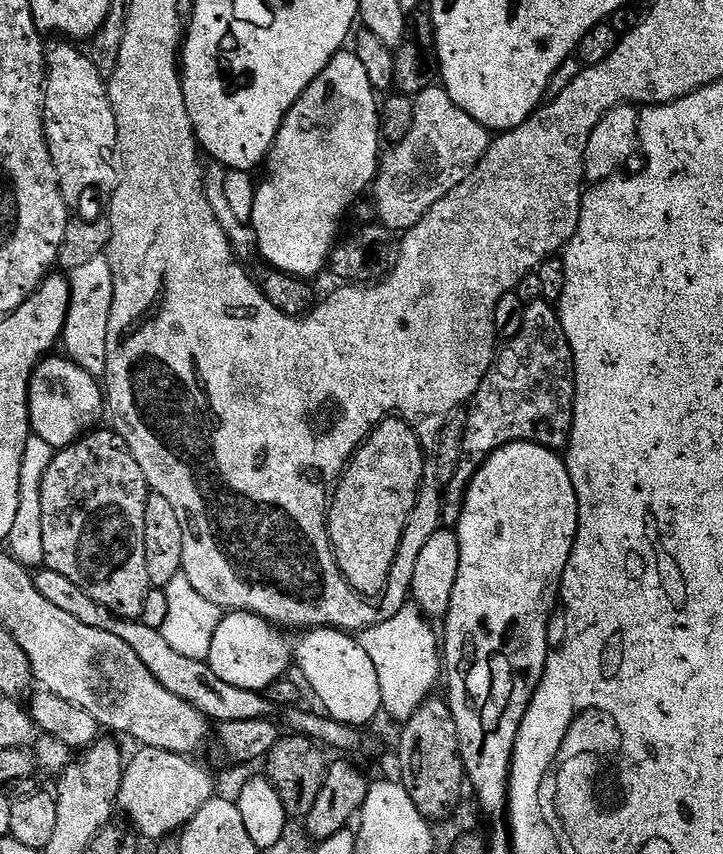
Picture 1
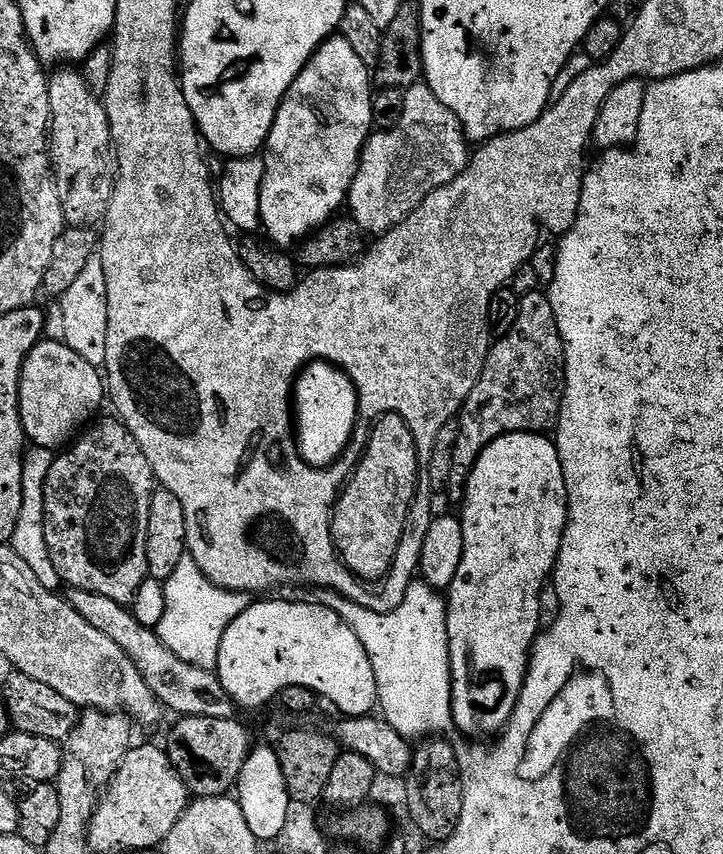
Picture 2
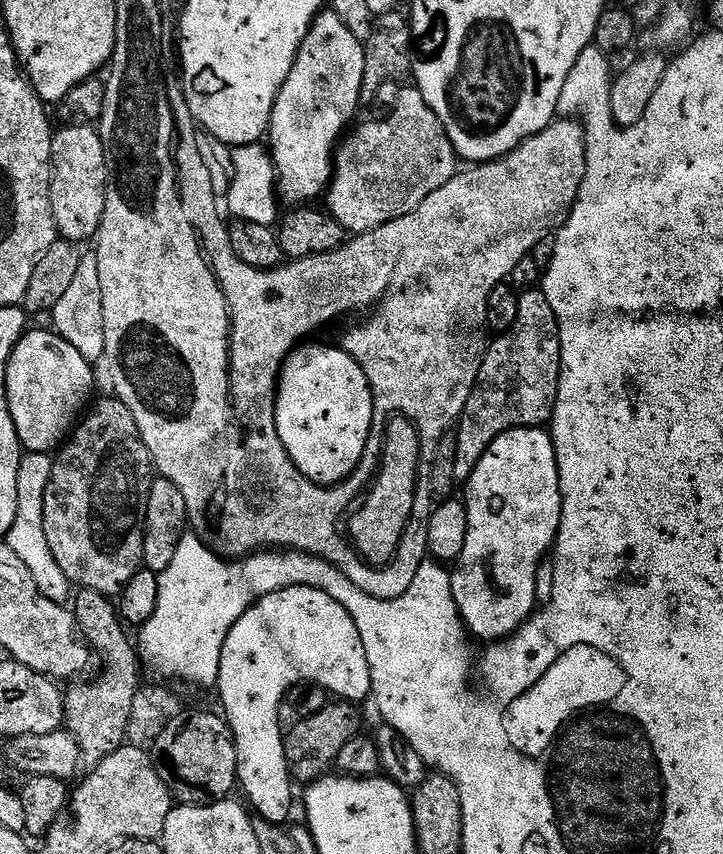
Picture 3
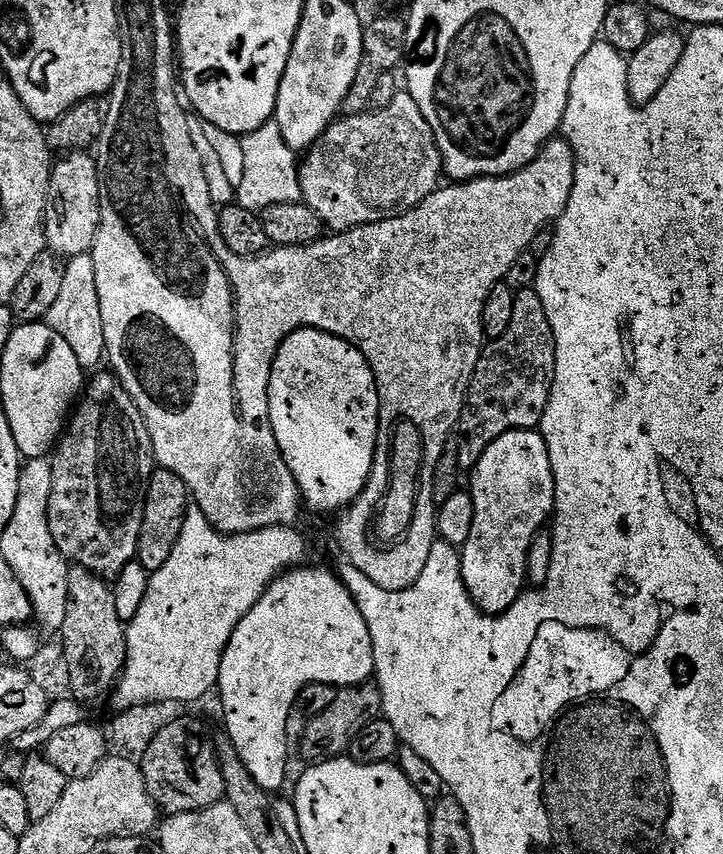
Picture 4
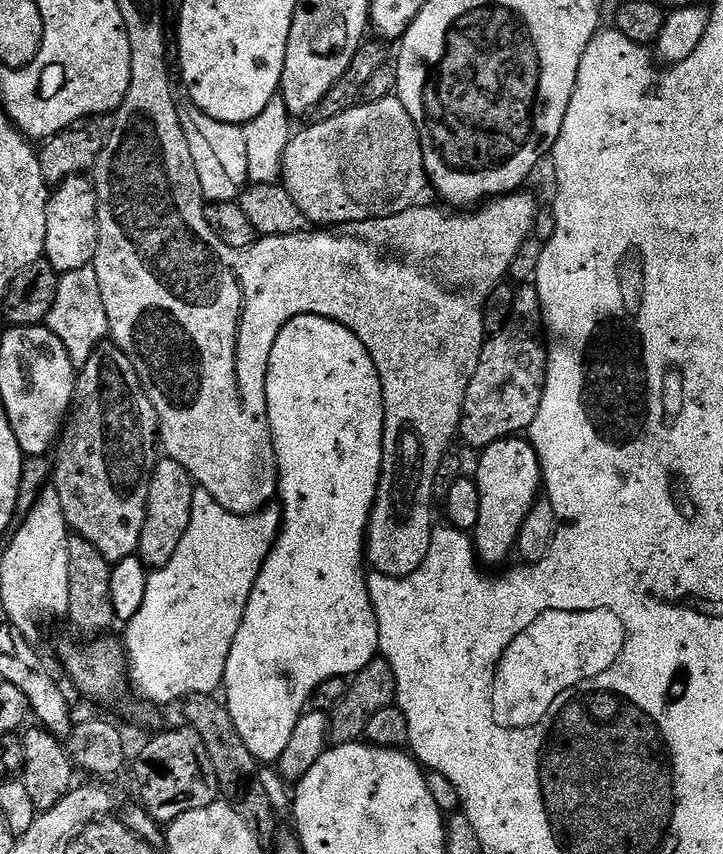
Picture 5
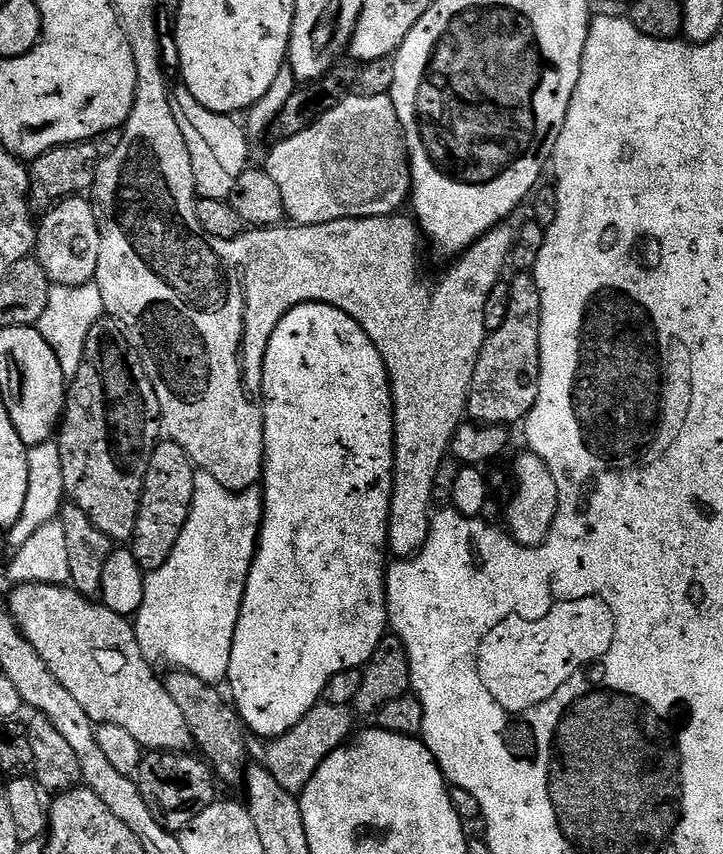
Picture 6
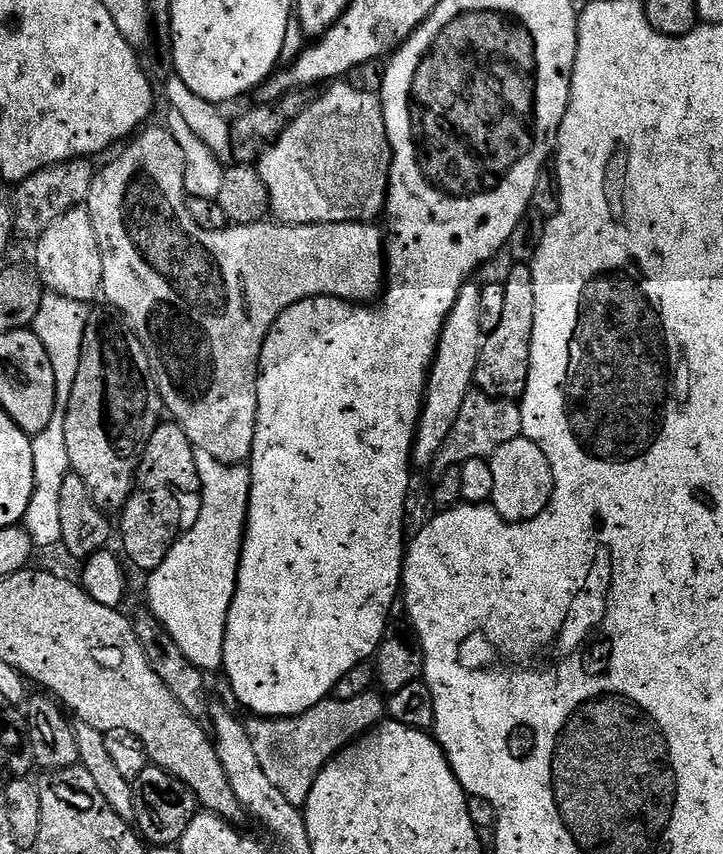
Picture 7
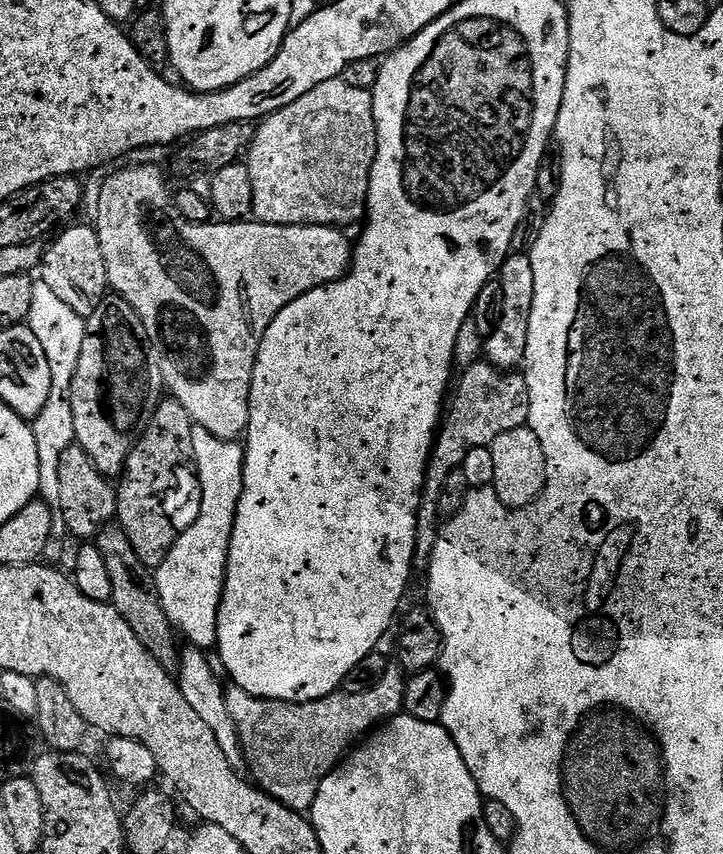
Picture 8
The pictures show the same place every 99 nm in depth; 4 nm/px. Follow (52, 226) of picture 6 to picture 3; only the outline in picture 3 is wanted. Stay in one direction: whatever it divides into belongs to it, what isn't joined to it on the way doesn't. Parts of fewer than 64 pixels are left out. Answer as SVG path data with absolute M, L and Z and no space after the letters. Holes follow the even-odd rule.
M72 122L69 128L55 129L52 138L52 189L50 202L54 210L54 222L61 240L68 240L71 244L83 245L84 240L91 241L102 226L102 218L106 210L106 194L110 187L110 173L108 171L108 155L99 131L92 128L88 122Z

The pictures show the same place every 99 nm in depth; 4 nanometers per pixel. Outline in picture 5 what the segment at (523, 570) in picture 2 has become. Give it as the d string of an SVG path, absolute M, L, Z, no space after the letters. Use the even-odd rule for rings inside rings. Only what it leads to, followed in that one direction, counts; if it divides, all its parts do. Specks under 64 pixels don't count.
M509 438L494 442L479 453L474 479L478 486L478 522L474 529L474 547L479 563L500 564L517 547L519 532L527 515L542 496L540 459L531 439Z

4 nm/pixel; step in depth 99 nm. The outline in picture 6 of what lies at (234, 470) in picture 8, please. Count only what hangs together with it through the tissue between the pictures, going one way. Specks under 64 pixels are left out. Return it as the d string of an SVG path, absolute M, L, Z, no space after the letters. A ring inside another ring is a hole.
M197 471L194 478L194 498L190 514L170 558L158 570L144 578L142 606L134 617L138 646L149 662L165 660L173 669L189 672L213 686L227 677L230 650L234 646L234 630L242 610L252 560L256 557L256 542L260 538L260 523L264 520L264 494L259 487L244 492L226 490L210 474Z

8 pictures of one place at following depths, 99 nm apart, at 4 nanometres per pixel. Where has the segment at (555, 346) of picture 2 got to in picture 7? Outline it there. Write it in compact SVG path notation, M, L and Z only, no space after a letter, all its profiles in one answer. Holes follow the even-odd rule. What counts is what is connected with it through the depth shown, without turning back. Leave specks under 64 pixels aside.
M513 263L511 267L508 277L503 277L502 280L506 290L506 298L502 302L502 322L498 325L498 330L485 335L484 345L480 348L474 384L487 396L497 396L499 400L515 401L523 397L530 378L530 346L534 334L534 274L527 263Z

